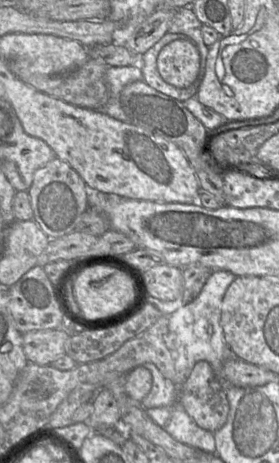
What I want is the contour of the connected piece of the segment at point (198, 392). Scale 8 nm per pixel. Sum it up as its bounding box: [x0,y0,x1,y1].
[179,361,229,433]

